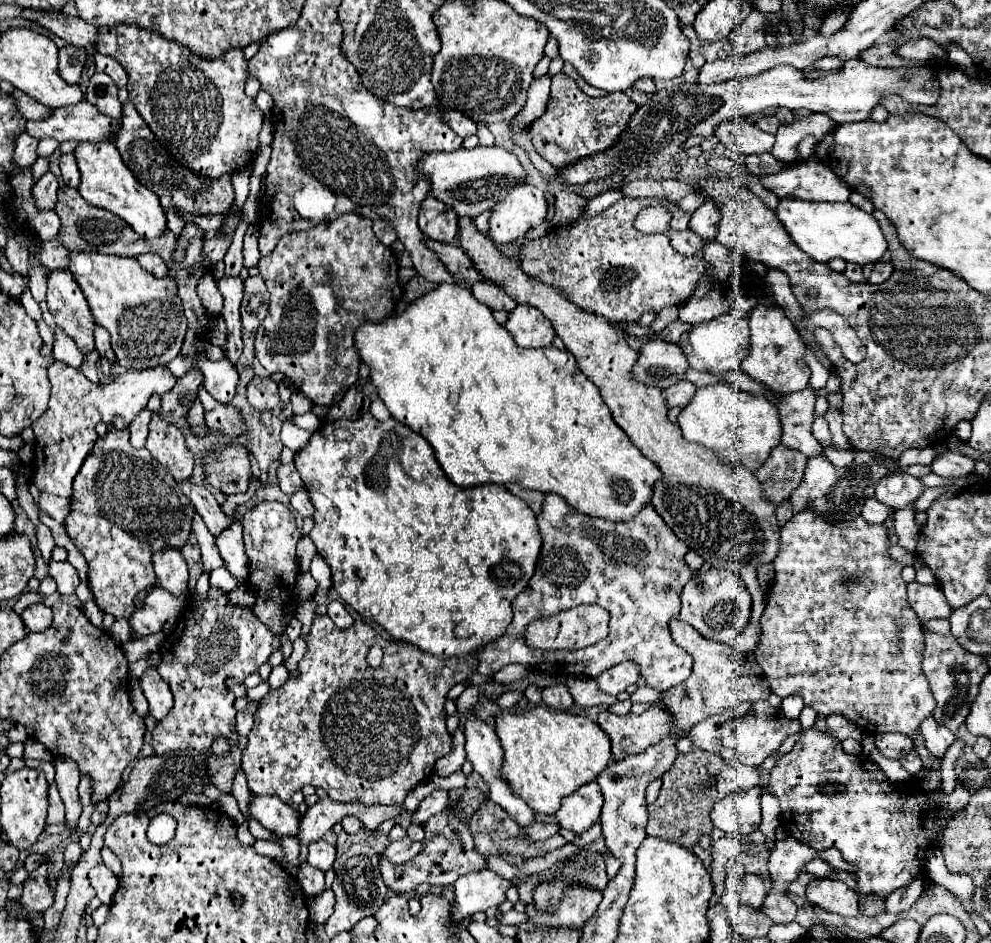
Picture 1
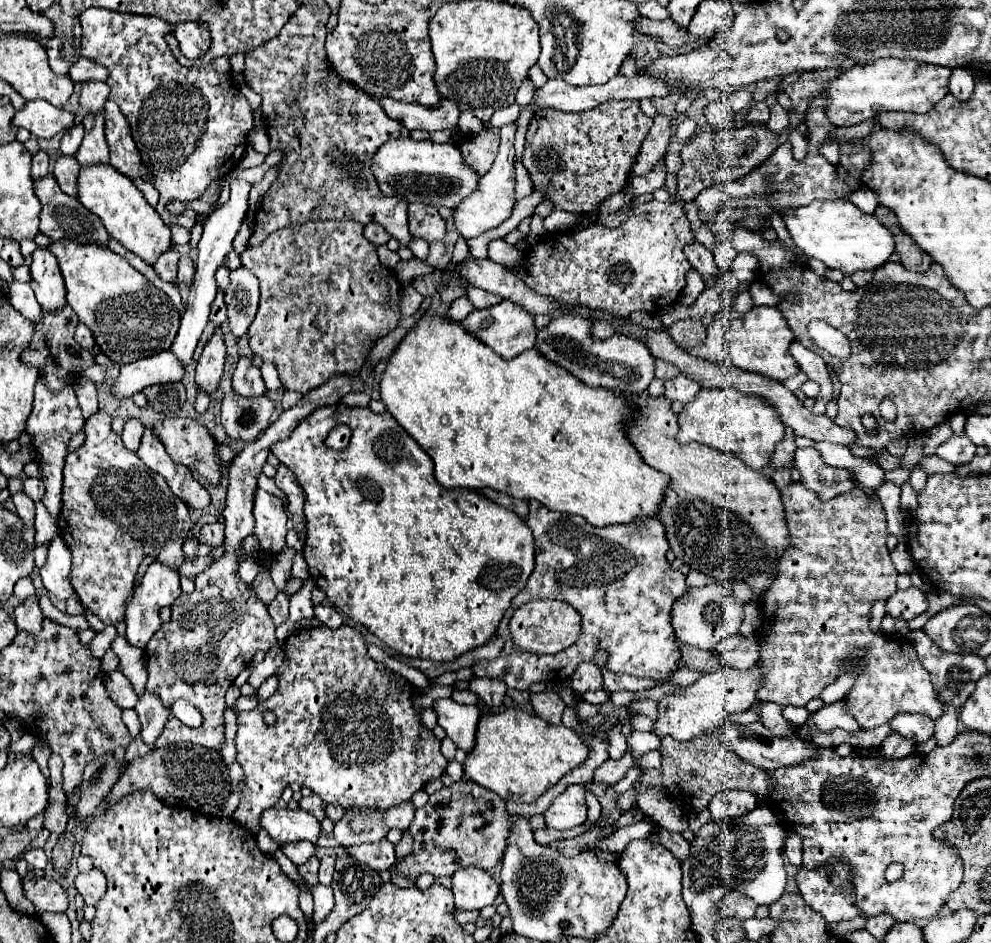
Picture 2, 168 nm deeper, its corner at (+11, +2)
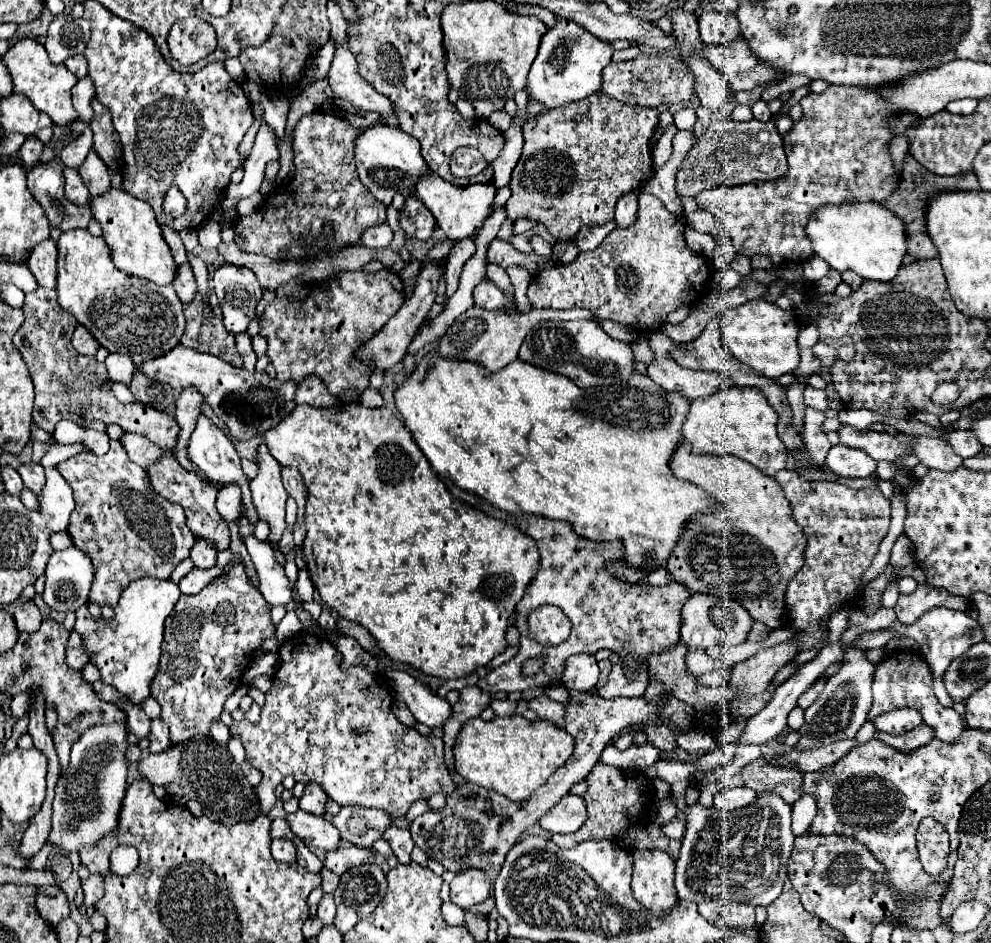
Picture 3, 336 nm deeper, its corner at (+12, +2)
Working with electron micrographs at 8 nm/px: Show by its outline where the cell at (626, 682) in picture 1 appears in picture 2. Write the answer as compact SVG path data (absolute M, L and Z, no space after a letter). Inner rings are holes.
M585 661L577 667L577 671L573 671L571 675L571 687L583 695L585 691L595 691L595 689L601 689L603 685L603 677L601 677L601 671L599 667L593 663L593 661Z

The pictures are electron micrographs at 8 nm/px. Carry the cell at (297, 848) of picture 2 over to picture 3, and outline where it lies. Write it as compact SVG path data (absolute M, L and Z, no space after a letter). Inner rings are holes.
M274 839L272 855L284 863L296 863L296 845L290 839Z

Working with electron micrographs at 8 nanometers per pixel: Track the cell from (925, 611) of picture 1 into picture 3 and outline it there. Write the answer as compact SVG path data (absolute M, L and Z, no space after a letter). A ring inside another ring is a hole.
M922 583L916 587L914 593L910 595L900 595L896 601L896 617L900 623L914 623L920 619L926 611L934 607L948 607L948 609L966 609L966 599L964 597L954 597L948 595L944 589L936 589L928 583Z

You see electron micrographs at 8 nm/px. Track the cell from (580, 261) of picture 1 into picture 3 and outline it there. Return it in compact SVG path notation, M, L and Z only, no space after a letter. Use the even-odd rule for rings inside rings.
M640 193L640 207L636 221L626 229L614 229L594 251L580 253L572 263L554 263L550 269L536 273L528 287L528 299L534 307L552 307L552 309L572 309L584 307L590 309L596 317L606 317L624 325L632 325L640 333L654 331L660 323L666 321L668 313L680 305L692 305L698 301L702 289L708 283L708 263L704 257L688 249L682 237L682 223L672 215L664 203L654 197Z

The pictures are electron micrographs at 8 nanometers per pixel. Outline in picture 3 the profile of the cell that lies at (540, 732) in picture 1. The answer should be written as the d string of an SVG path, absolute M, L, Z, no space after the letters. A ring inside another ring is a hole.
M508 715L508 717L494 717L490 721L482 721L480 717L470 719L458 735L454 747L456 771L470 783L480 785L488 791L496 791L512 801L528 801L530 795L548 781L548 777L568 761L574 753L574 739L562 729L548 721L528 721L522 715Z

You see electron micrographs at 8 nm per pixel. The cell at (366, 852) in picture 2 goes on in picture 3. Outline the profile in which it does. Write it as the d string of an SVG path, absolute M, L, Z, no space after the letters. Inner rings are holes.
M340 847L340 849L334 849L334 851L328 851L326 853L326 859L324 859L324 867L334 871L336 875L352 869L352 867L360 867L360 865L366 865L370 863L370 857L372 857L372 851L370 849L364 849L364 847Z

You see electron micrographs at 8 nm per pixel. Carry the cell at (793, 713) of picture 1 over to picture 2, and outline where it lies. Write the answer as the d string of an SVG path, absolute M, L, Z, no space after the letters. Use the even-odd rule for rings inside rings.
M785 707L785 709L783 709L783 715L785 715L785 719L789 719L795 727L805 725L807 719L809 719L809 711L807 711L805 707Z

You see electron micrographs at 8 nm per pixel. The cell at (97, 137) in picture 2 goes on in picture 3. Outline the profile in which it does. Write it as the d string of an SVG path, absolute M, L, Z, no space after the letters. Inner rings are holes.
M90 149L90 153L86 155L84 163L80 165L78 173L80 173L80 177L82 177L82 181L88 187L88 191L90 191L92 197L96 197L96 195L100 195L100 193L104 193L104 191L110 189L108 167L98 157L98 153L94 149Z

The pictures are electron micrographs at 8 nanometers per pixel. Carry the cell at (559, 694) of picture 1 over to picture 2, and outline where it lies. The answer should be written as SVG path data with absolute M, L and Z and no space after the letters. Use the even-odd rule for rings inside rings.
M543 691L543 693L531 693L531 707L533 711L545 719L547 723L561 725L561 717L565 711L565 705L561 703L561 697L553 691Z

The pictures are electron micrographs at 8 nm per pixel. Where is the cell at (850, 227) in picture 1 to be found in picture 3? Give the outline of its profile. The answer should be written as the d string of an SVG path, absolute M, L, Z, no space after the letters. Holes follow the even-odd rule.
M842 203L818 207L806 225L812 249L838 273L854 271L864 279L892 281L906 255L904 223L880 203Z

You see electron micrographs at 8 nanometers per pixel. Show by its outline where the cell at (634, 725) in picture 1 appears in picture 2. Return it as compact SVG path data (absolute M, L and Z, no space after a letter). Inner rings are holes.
M721 667L703 675L697 683L683 689L681 695L669 695L659 699L659 719L655 721L655 733L659 737L671 735L677 741L689 741L703 735L709 729L717 729L725 723L725 715L747 711L757 701L757 679L761 679L761 667L739 671L733 667Z

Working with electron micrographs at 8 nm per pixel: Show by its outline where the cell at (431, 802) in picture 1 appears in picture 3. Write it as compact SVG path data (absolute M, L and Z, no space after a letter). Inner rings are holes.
M342 807L338 815L334 815L332 823L340 831L340 837L356 847L372 847L374 841L382 839L384 831L392 827L392 817L374 807Z

